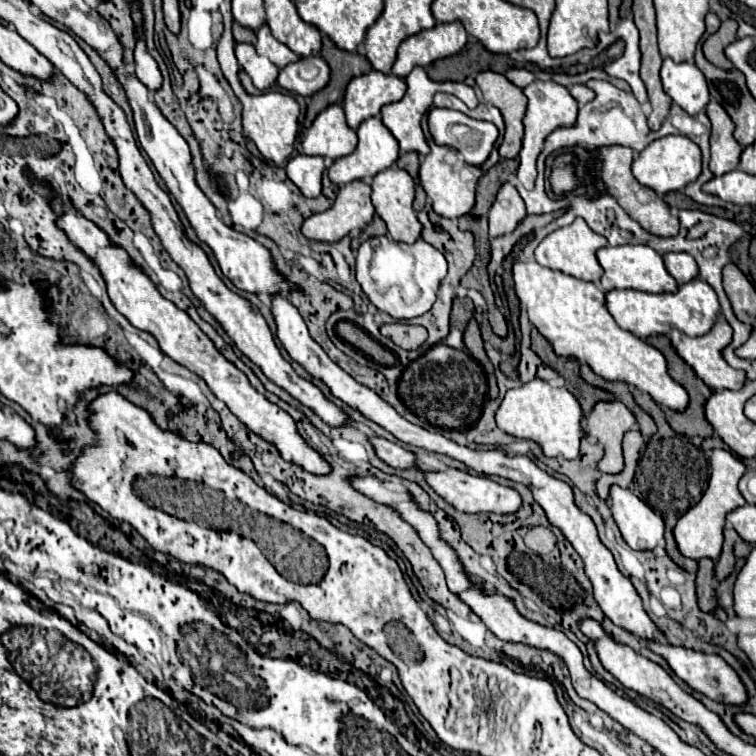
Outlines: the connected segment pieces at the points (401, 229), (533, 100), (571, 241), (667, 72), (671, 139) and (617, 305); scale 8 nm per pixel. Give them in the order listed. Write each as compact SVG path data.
M392 165L374 177L374 207L388 225L394 241L414 243L420 237L422 225L412 209L414 181L408 171Z
M536 79L534 83L530 83L524 89L524 95L528 97L528 109L524 115L524 147L520 151L520 167L518 167L518 179L526 189L534 189L534 181L538 175L536 169L536 161L538 155L544 149L544 141L546 137L560 129L560 127L572 127L576 125L576 113L578 113L578 101L570 95L570 91L550 79Z
M576 217L572 225L568 227L562 227L562 229L556 229L552 231L548 237L544 237L544 241L536 247L536 261L542 265L542 267L548 267L548 269L556 269L556 271L562 271L566 275L572 275L572 277L578 277L582 281L590 281L590 283L600 283L600 277L604 273L604 269L600 267L598 259L596 259L596 251L600 247L606 247L608 241L594 233L584 219Z
M664 59L660 77L664 91L686 113L698 115L708 105L708 83L704 73L700 73L694 63L674 63L672 59Z
M668 135L668 137L656 139L632 163L632 173L642 185L654 189L660 197L670 191L678 191L700 177L702 173L700 147L686 135Z
M692 279L690 283L680 285L678 293L652 295L634 289L610 291L606 293L606 305L616 323L640 339L650 335L668 335L672 329L678 329L690 337L700 337L714 327L716 317L720 315L720 303L714 289L700 279Z

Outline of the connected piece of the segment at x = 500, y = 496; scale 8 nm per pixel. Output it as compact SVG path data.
M446 469L438 473L426 473L428 485L444 497L450 505L454 505L462 513L480 513L480 511L492 511L492 513L514 513L520 507L520 495L504 485L498 485L496 481L480 475L470 475L468 471L458 469Z

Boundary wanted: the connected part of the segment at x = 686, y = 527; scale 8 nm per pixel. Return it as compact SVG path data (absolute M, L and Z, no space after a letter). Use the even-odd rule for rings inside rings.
M714 449L712 455L710 455L710 483L708 483L708 489L706 493L702 495L702 499L696 503L696 507L692 507L690 511L686 511L676 527L674 527L674 537L676 537L676 543L678 543L678 549L684 557L690 557L690 559L718 559L720 553L722 553L722 531L724 531L724 521L726 521L726 515L738 507L742 507L746 501L744 497L740 495L738 491L738 481L740 477L744 475L746 467L744 463L730 451L724 451L724 449Z

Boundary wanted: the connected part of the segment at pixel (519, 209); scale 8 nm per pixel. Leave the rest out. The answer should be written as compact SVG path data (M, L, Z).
M504 183L496 195L496 201L488 213L490 221L490 237L500 237L512 233L518 223L526 217L526 207L516 187Z

